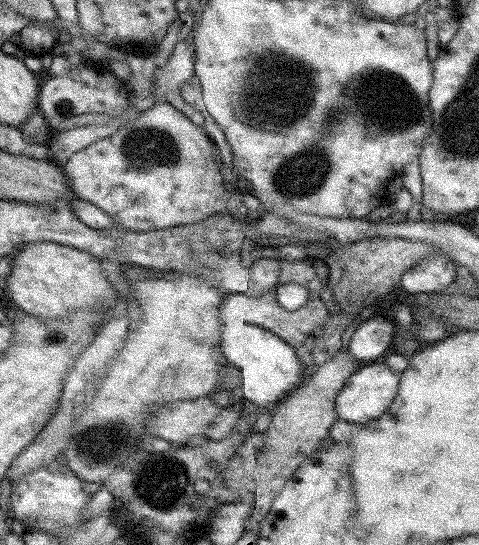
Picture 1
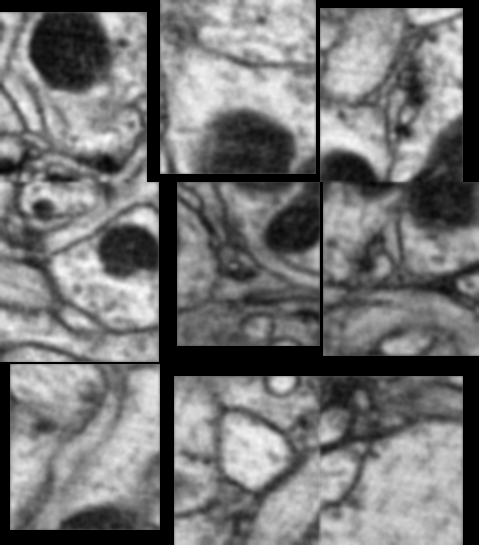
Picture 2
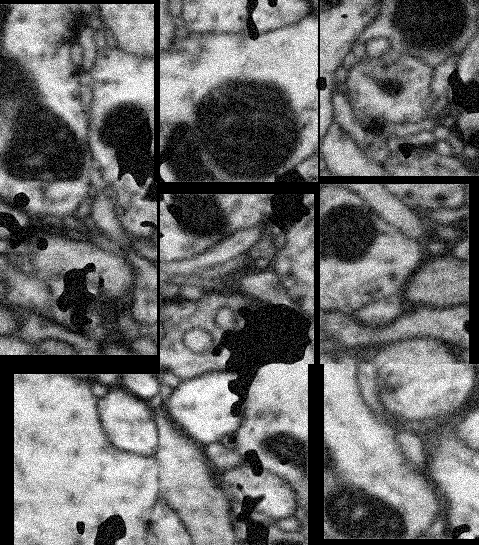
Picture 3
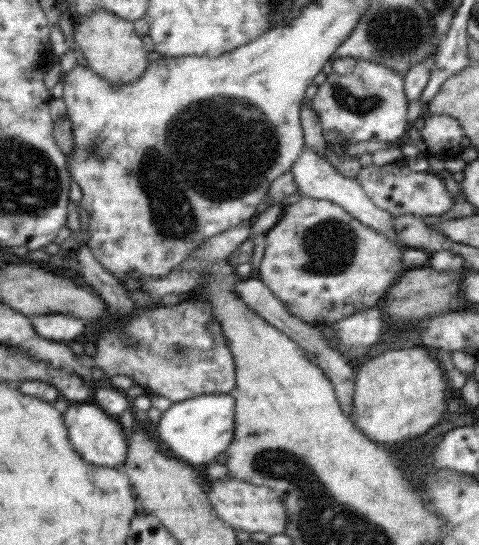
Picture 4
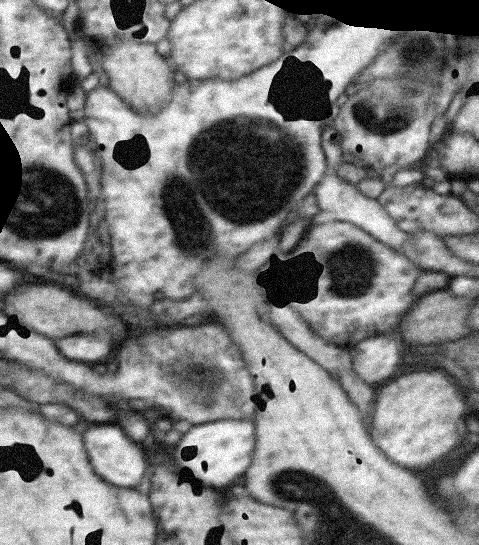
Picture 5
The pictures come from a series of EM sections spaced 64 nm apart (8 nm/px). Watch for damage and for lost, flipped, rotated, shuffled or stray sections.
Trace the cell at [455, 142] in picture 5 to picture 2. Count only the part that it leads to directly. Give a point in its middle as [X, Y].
[6, 151]

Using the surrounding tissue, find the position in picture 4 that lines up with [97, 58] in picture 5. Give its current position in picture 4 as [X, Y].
[75, 37]

